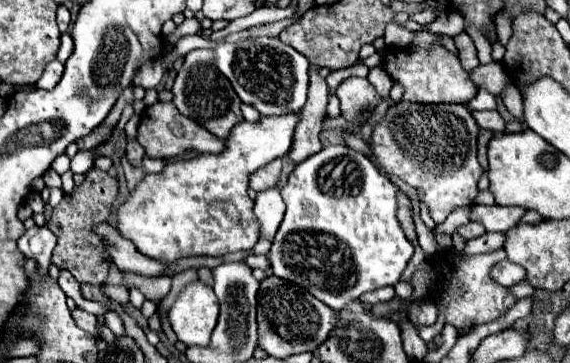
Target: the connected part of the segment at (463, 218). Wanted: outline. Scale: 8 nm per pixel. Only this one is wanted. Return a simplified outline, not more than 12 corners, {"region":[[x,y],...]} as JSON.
{"region":[[457,207],[437,231],[455,233],[467,225],[469,207]]}

